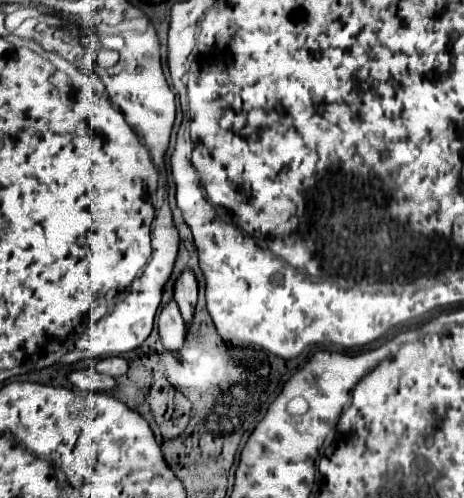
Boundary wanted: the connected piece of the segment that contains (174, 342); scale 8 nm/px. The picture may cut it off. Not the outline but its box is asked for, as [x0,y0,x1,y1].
[158,301,186,351]

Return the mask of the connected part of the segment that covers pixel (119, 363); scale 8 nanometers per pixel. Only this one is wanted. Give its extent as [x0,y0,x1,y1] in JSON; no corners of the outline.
[96,357,128,377]

